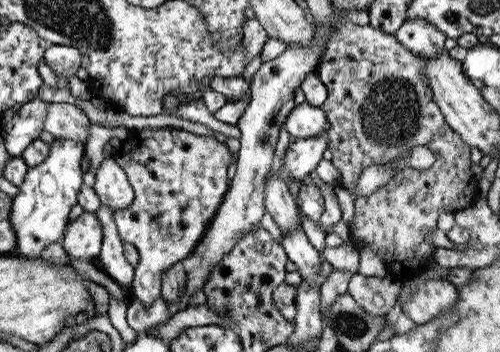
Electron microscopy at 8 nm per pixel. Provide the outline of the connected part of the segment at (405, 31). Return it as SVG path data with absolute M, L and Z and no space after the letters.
M408 18L394 36L408 48L408 51L425 58L434 58L436 54L440 54L448 39L446 33L424 18Z

